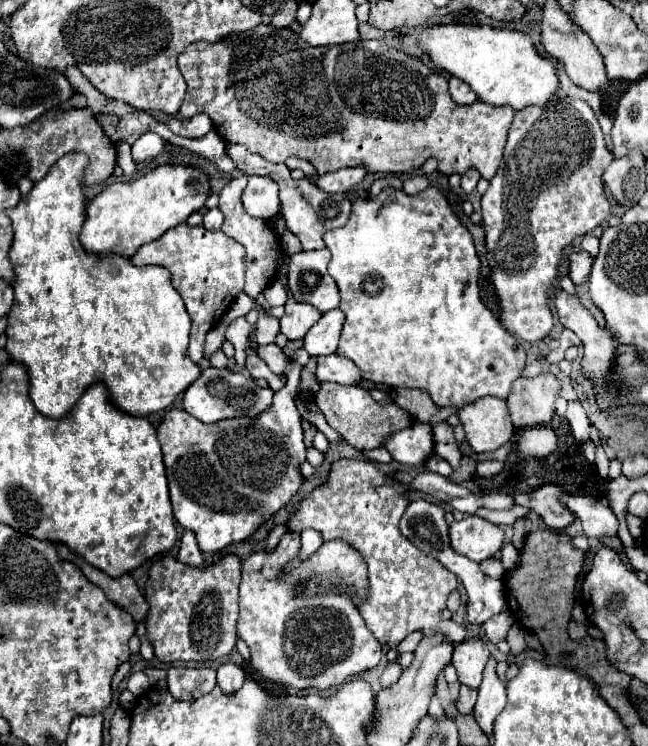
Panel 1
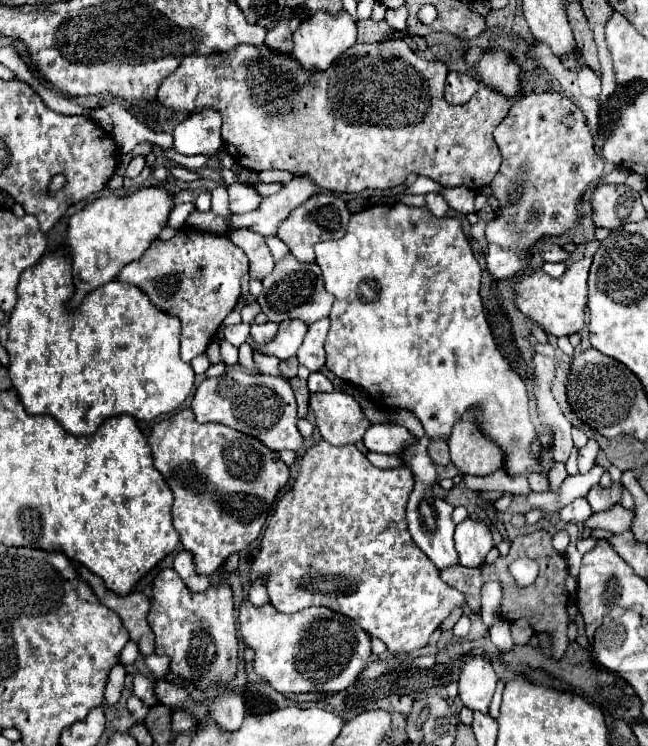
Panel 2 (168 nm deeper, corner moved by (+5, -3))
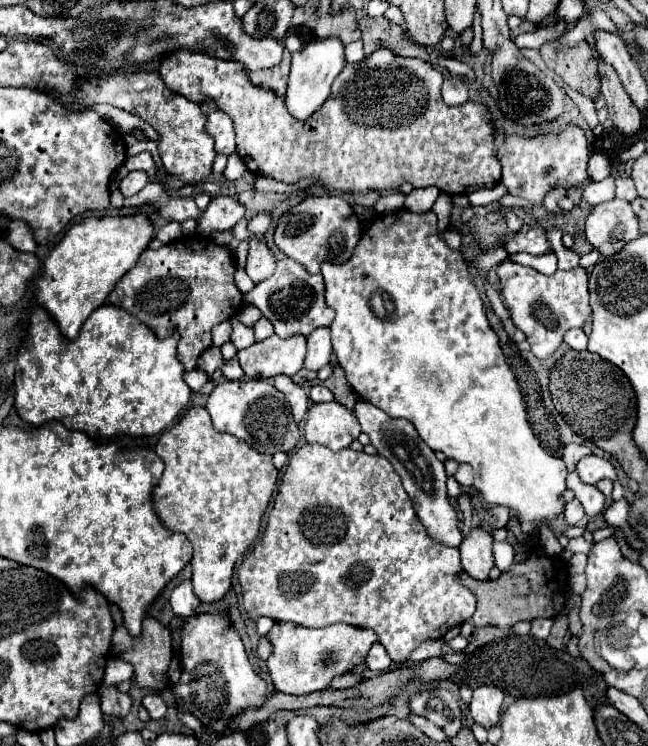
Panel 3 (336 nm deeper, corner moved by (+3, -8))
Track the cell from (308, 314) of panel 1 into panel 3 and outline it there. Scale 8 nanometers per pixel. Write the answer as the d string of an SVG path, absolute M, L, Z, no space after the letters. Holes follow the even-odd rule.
M271 335L261 343L253 343L253 347L241 349L237 357L241 369L251 379L271 379L277 375L293 377L303 367L305 337L295 335L281 339L277 335Z

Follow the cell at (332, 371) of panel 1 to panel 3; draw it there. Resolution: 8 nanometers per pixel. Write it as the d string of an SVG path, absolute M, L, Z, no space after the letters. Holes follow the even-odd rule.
M313 385L309 391L309 397L313 403L325 403L325 401L333 401L333 393L323 387L323 385Z

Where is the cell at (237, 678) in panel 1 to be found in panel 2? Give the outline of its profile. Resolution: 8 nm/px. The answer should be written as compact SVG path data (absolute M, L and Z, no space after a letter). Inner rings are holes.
M233 690L233 692L223 692L217 694L215 698L207 700L207 712L209 716L223 726L225 730L237 730L243 722L243 714L245 714L245 704L243 704L243 696Z

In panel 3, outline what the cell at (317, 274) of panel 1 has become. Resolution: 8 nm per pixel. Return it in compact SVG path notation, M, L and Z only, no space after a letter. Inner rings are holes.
M291 259L279 261L277 271L269 279L257 283L249 293L243 295L243 303L259 307L261 313L273 323L275 335L279 335L283 339L299 335L299 333L303 337L307 337L317 327L329 327L335 319L335 311L331 307L327 307L327 303L325 303L323 277L319 273L309 275L299 263L295 263Z

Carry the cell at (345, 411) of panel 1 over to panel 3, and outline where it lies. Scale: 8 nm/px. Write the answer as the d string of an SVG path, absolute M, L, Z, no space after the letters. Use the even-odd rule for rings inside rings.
M337 401L311 405L305 415L305 441L321 443L333 451L349 447L361 433L355 415Z

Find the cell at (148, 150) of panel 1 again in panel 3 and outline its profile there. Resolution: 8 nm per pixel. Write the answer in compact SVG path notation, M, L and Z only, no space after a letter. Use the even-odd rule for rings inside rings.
M131 171L131 173L119 183L119 191L123 193L123 197L131 197L131 195L137 195L147 183L149 183L147 173L143 173L143 171Z

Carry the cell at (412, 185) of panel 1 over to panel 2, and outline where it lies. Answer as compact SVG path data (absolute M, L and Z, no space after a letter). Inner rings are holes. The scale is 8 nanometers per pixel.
M425 194L425 202L427 202L427 208L435 214L435 216L445 216L449 204L447 200L441 196L441 194Z

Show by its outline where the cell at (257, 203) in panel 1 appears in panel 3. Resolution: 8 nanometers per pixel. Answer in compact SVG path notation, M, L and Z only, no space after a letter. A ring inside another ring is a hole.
M213 197L209 207L203 211L201 219L197 219L197 233L203 237L209 237L215 231L225 231L235 227L235 223L239 219L243 219L245 215L245 207L233 199L233 197Z

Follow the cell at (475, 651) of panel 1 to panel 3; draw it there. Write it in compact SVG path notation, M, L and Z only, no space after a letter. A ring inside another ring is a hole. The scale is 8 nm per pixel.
M479 687L473 693L473 699L469 703L471 717L475 719L477 725L491 729L499 723L499 711L503 703L505 693L497 687Z

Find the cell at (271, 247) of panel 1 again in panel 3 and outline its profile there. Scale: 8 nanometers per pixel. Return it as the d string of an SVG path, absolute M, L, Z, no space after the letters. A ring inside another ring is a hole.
M253 239L249 243L249 255L247 255L245 271L247 271L247 275L255 283L265 281L267 277L273 275L273 271L275 271L275 259L273 259L273 253L267 249L267 245L263 241Z

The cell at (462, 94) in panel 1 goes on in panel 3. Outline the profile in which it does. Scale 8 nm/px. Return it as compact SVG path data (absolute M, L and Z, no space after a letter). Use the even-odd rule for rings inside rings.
M449 77L443 81L443 101L447 105L463 105L467 101L467 83L461 77Z

